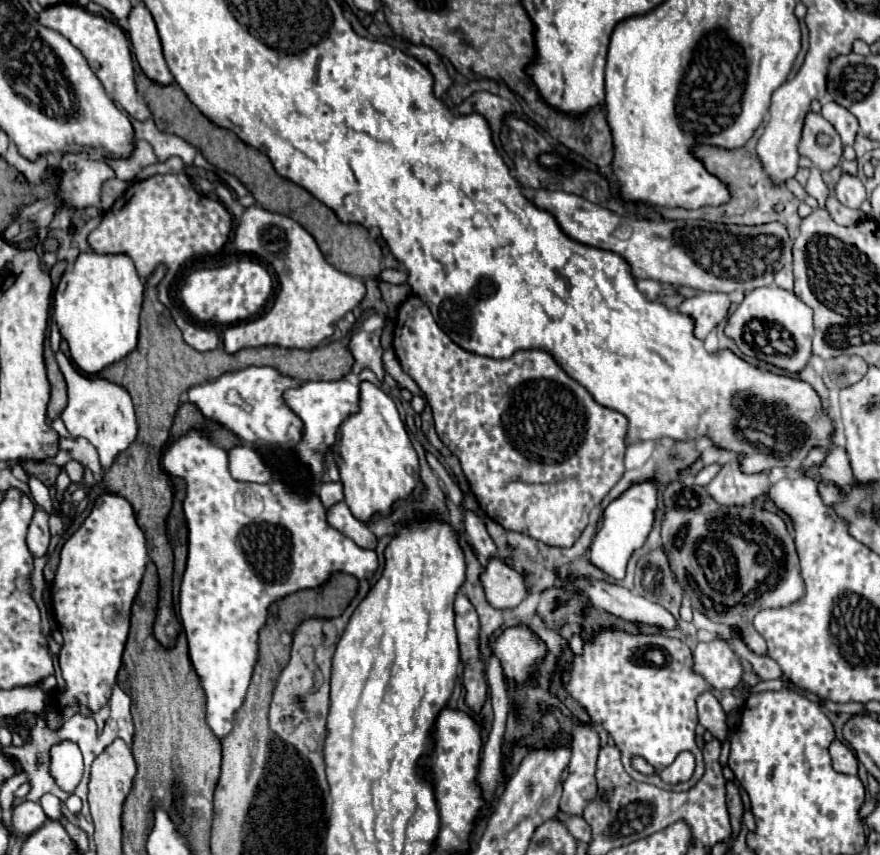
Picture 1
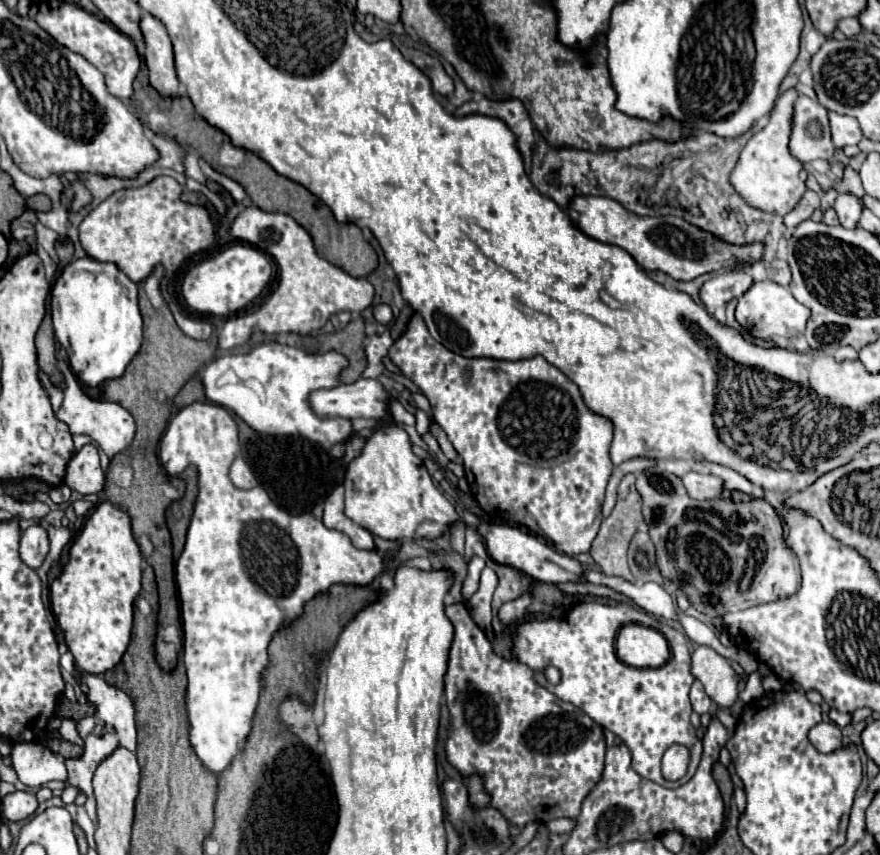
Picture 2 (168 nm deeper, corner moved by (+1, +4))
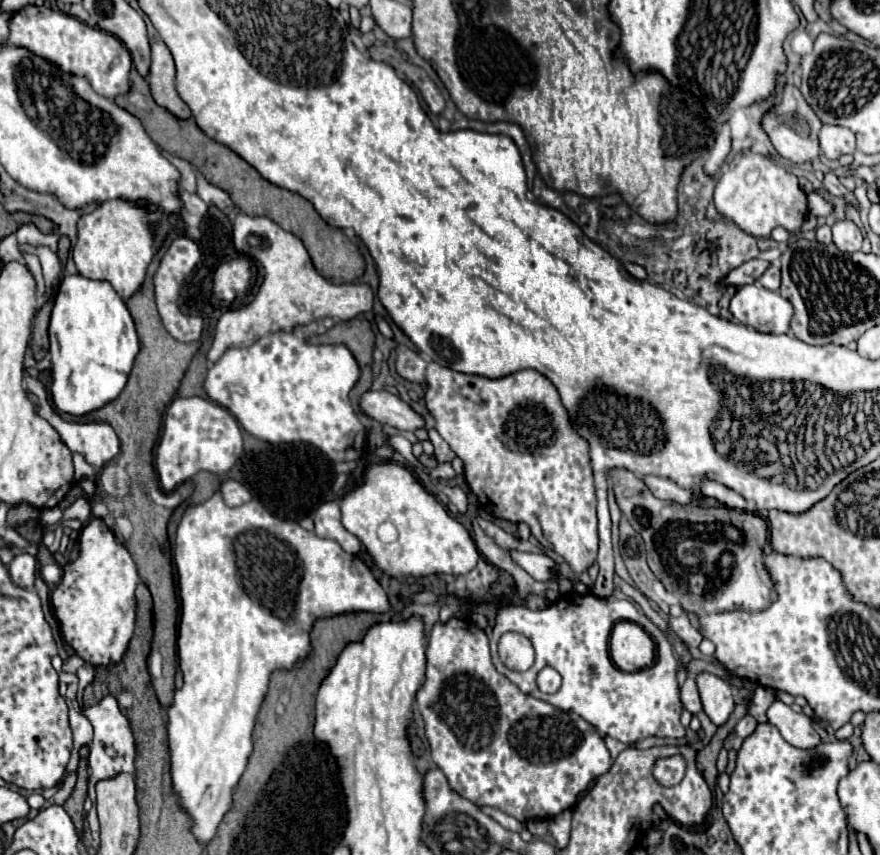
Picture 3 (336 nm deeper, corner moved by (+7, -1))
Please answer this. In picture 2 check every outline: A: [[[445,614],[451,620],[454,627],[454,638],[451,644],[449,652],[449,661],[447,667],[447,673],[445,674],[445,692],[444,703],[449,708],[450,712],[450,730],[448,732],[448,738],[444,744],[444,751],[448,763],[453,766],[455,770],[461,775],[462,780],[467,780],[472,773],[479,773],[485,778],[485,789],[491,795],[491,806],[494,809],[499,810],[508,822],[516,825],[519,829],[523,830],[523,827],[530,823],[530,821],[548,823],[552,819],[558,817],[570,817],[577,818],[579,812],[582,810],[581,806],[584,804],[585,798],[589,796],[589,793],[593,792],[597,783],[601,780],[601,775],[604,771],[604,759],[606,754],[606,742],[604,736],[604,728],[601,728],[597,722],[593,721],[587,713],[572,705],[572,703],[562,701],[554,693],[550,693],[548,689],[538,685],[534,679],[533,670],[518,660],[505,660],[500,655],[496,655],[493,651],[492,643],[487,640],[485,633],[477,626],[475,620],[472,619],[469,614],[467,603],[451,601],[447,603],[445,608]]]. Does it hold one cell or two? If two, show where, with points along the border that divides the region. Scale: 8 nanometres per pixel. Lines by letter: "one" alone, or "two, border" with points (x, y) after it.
A: one

